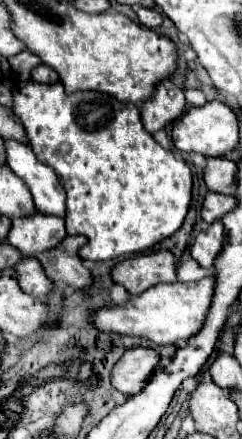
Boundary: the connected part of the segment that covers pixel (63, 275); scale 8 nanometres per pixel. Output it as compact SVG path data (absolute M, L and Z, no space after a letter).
M66 235L58 247L38 253L36 259L42 263L44 273L52 281L62 281L74 289L82 289L88 287L88 279L92 279L90 271L82 265L82 259L78 257L78 249L84 243L86 239L82 235Z

